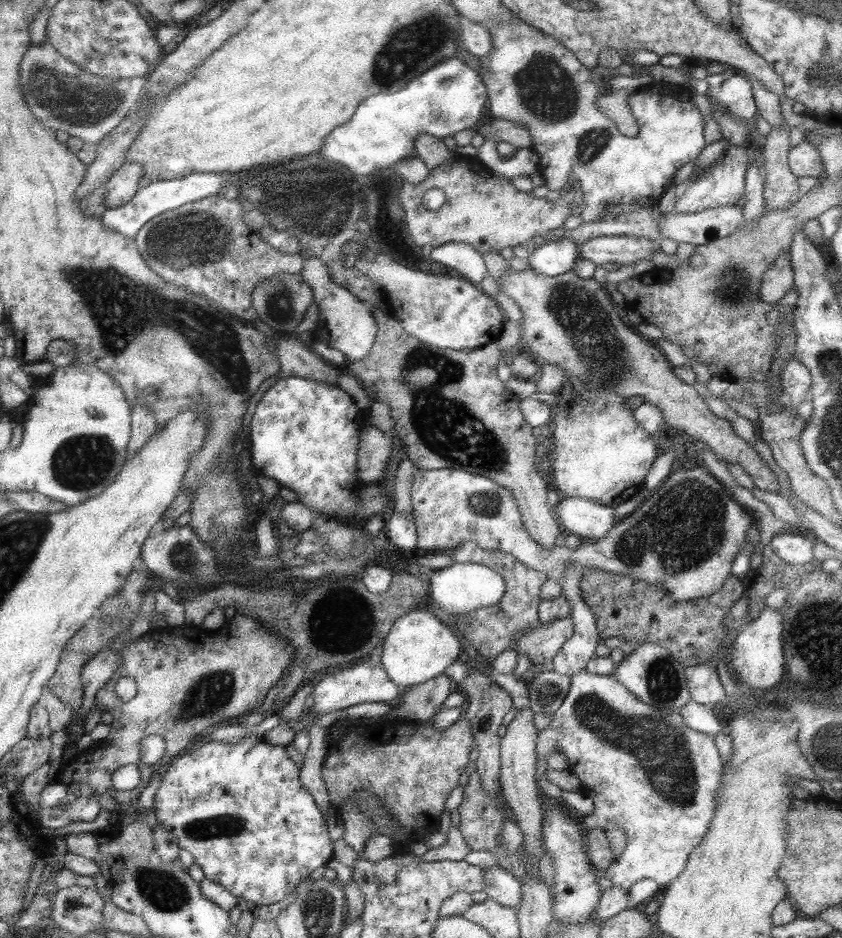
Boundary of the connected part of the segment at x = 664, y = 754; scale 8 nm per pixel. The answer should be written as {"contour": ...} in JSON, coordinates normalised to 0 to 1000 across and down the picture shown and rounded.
{"contour":[[[689,714],[677,723],[676,737],[671,745],[653,762],[654,765],[650,774],[638,781],[635,790],[637,808],[645,807],[645,810],[647,810],[653,802],[669,804],[671,812],[673,812],[672,820],[678,822],[678,825],[682,825],[690,835],[692,841],[690,845],[702,850],[704,864],[702,868],[688,872],[690,885],[692,888],[700,884],[707,884],[707,882],[717,885],[719,880],[728,877],[735,880],[740,884],[740,888],[742,888],[743,901],[738,913],[717,928],[717,934],[726,939],[726,945],[746,950],[747,946],[752,945],[754,940],[766,937],[774,938],[783,945],[795,942],[811,928],[818,909],[833,898],[833,893],[837,891],[840,883],[842,883],[841,876],[847,872],[853,848],[850,844],[855,840],[857,824],[856,807],[852,796],[848,794],[848,787],[818,778],[811,772],[809,762],[804,758],[787,759],[781,755],[764,751],[738,731],[728,721],[709,721],[708,719],[700,719],[696,714]]]}

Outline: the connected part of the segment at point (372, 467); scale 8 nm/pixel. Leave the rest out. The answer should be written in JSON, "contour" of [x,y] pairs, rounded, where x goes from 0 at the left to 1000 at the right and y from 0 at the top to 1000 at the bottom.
{"contour":[[[436,450],[428,454],[420,499],[425,516],[441,517],[452,514],[466,471],[463,462],[452,461]]]}

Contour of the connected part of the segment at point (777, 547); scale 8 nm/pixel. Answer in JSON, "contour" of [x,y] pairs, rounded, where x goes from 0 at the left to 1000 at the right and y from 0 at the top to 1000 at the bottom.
{"contour":[[[958,569],[920,570],[912,582],[932,602],[954,602],[960,607],[967,603],[966,578]]]}

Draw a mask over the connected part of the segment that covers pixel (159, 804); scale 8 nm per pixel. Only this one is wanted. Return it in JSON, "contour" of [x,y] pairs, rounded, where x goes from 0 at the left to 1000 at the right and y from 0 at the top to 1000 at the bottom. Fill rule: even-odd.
{"contour":[[[300,786],[290,787],[281,793],[245,791],[223,803],[216,802],[200,814],[196,824],[191,827],[191,834],[184,842],[181,854],[184,875],[189,877],[191,884],[208,894],[215,906],[221,905],[229,913],[229,920],[239,925],[243,938],[258,941],[281,958],[289,957],[302,966],[317,966],[338,957],[368,930],[372,930],[379,923],[386,923],[394,915],[394,897],[391,896],[391,890],[388,890],[390,886],[387,878],[385,878],[384,869],[374,860],[369,848],[355,836],[353,826],[354,819],[338,803],[336,794],[322,794],[315,789]]]}

